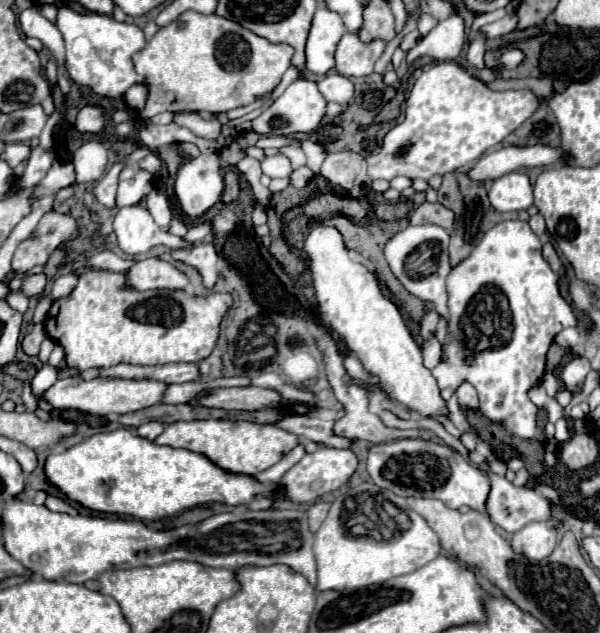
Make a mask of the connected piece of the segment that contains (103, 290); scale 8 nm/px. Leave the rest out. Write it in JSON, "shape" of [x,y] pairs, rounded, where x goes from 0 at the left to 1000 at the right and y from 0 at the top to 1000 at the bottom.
{"shape":[[[153,425],[133,434],[117,466],[87,479],[77,498],[77,523],[107,548],[113,580],[140,586],[197,573],[333,573],[353,558],[363,539],[367,507],[387,482],[380,463],[327,469],[300,457],[203,460],[203,447],[203,431]]]}

